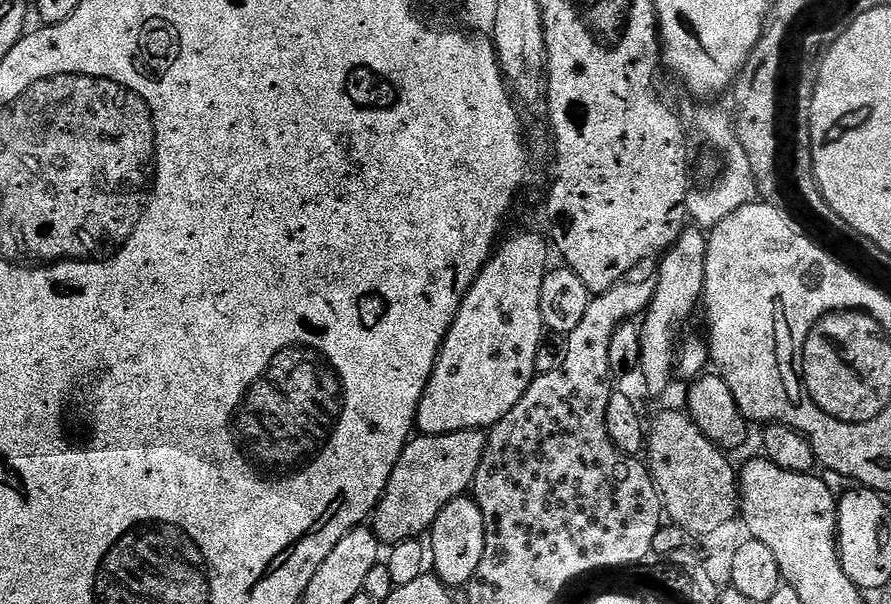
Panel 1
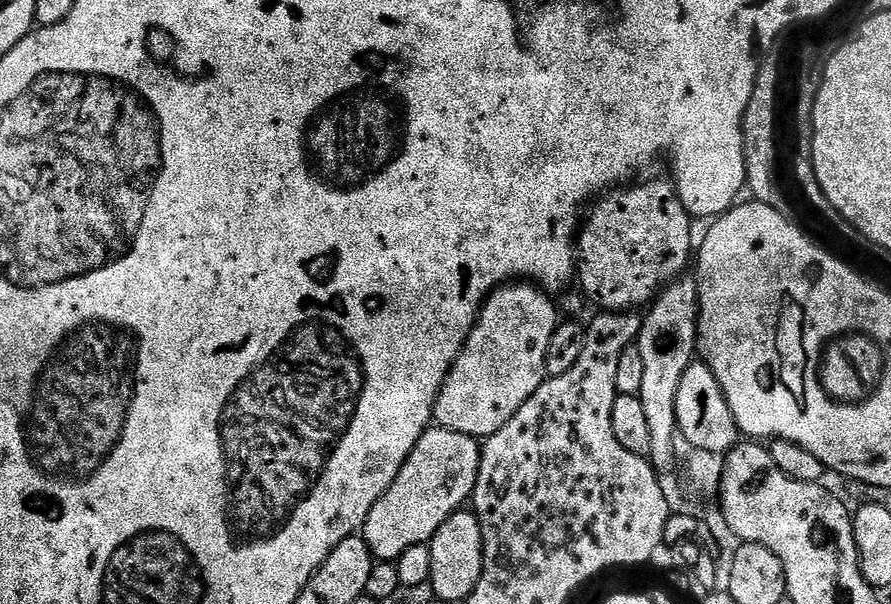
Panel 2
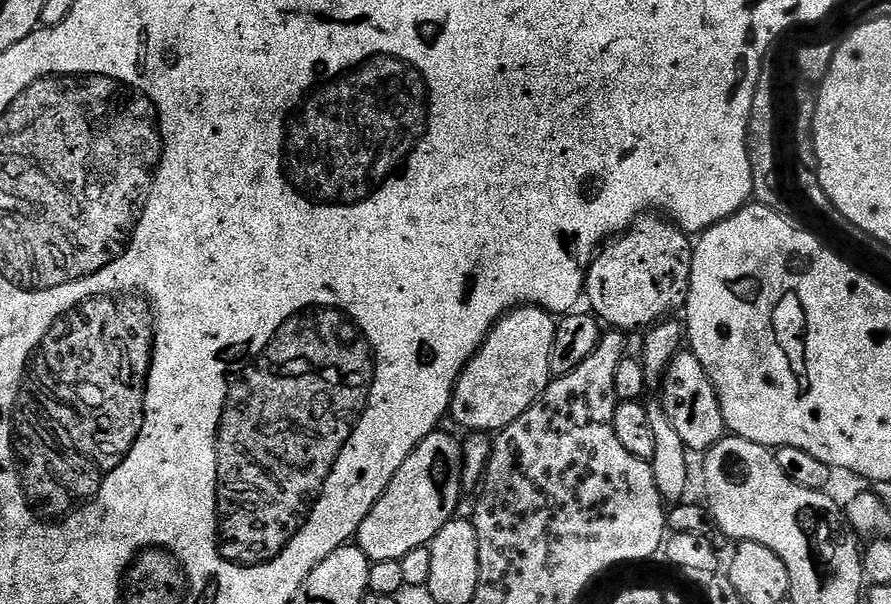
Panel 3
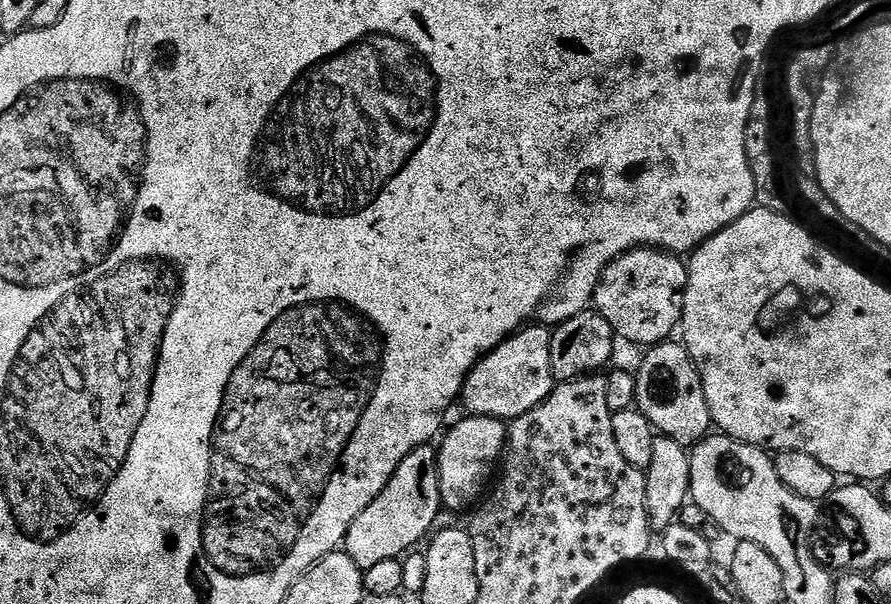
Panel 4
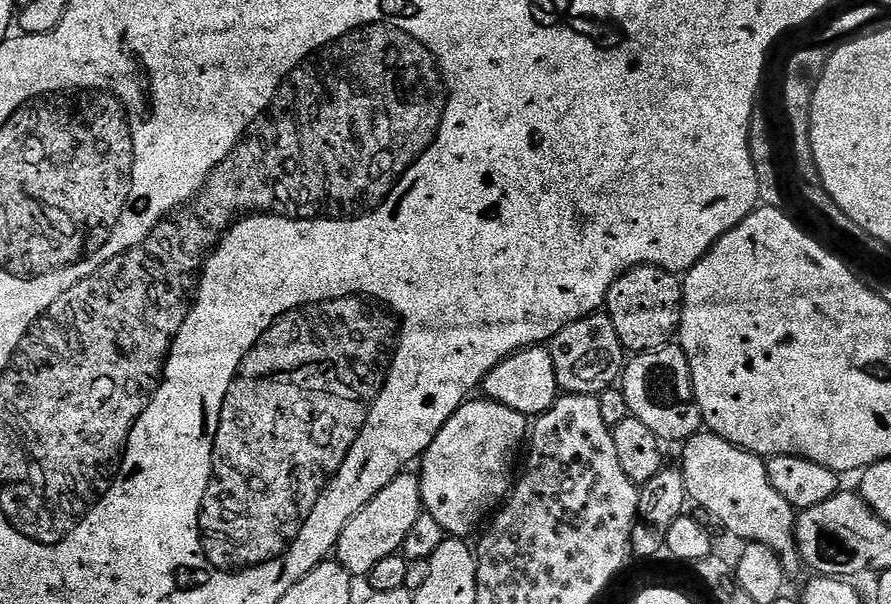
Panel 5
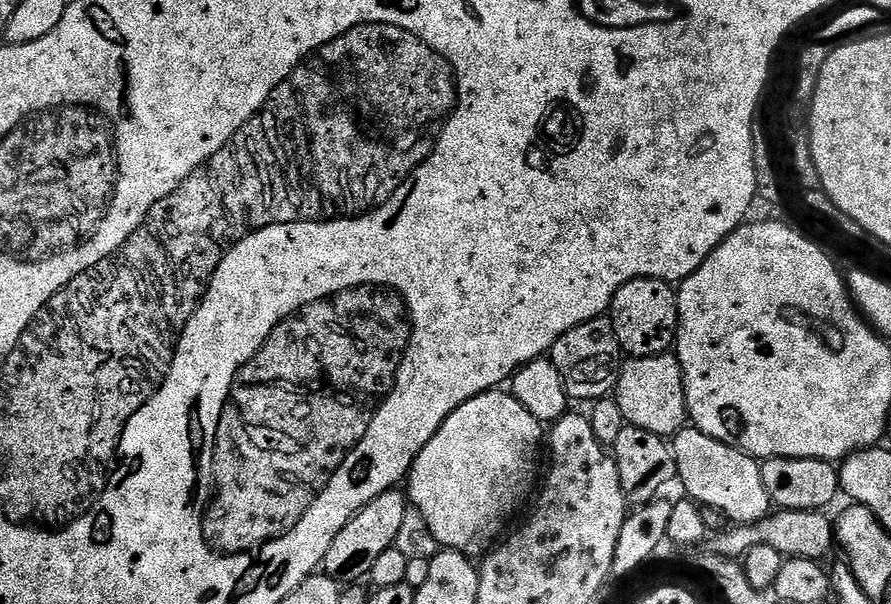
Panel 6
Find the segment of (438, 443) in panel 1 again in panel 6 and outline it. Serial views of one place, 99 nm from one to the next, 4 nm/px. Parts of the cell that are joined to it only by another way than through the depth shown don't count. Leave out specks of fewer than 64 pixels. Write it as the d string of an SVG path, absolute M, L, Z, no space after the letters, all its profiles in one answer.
M393 490L374 498L370 506L366 506L334 538L330 550L326 550L326 558L322 565L322 572L325 576L332 577L337 582L360 582L360 579L371 573L374 562L381 554L386 554L397 543L400 531L404 528L404 519L410 513L410 504L405 493L400 490Z

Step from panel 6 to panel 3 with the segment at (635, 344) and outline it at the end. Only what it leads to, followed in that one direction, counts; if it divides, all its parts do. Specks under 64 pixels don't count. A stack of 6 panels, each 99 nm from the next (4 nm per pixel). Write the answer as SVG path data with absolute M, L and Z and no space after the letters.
M663 215L641 216L632 223L632 227L627 232L622 232L619 236L607 241L592 257L592 265L588 267L588 277L584 280L584 296L586 304L587 300L589 304L587 307L609 329L619 330L625 334L633 334L632 332L636 331L639 333L641 330L651 328L653 324L669 319L688 303L693 247L689 233L683 232L677 224Z

